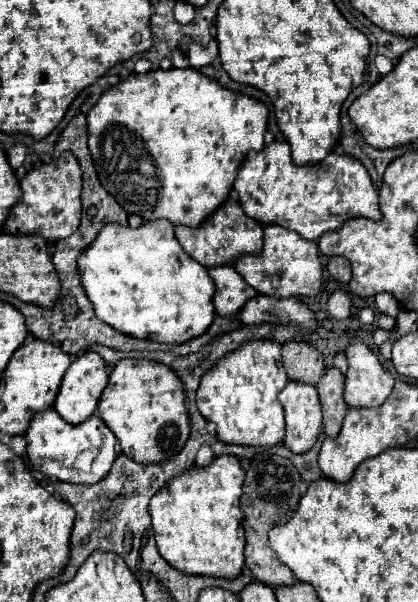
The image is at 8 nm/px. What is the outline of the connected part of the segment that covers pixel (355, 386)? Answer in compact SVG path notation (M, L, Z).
M351 340L345 356L349 364L345 374L345 402L349 406L381 406L391 394L393 374L363 340Z

